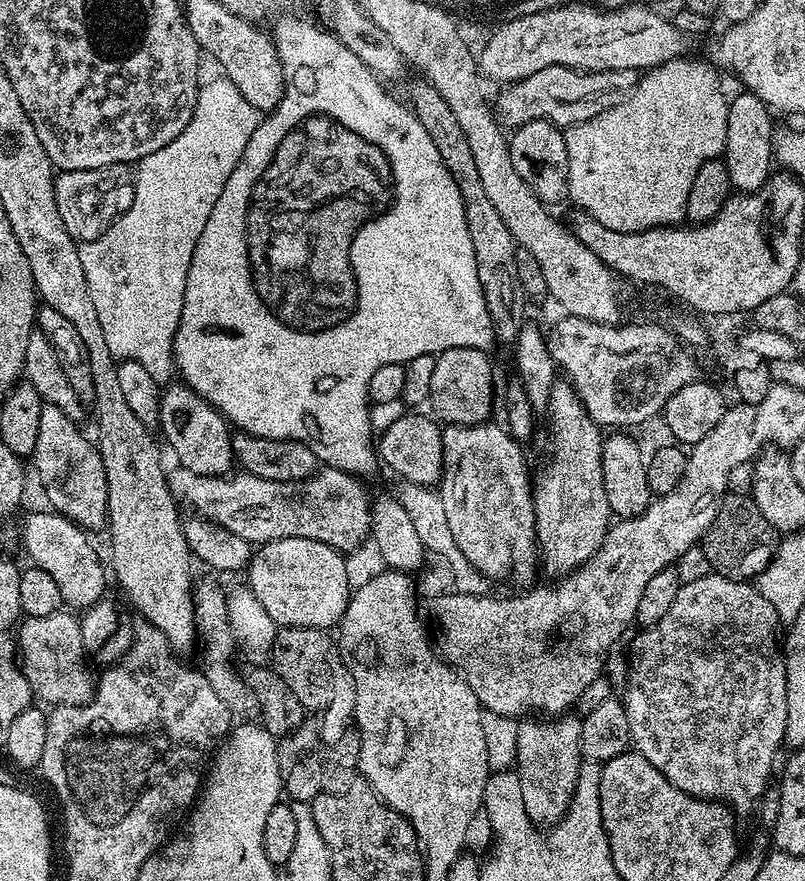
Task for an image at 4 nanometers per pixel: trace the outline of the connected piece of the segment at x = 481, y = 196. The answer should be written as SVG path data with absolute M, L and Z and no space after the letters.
M420 82L412 92L410 107L415 112L418 122L426 126L426 134L430 134L434 146L438 146L438 154L442 154L442 162L446 170L450 170L462 194L466 230L470 230L470 242L474 242L474 262L478 262L478 282L482 282L482 294L486 298L486 306L496 328L496 339L500 342L515 341L525 323L524 304L526 305L522 282L518 282L516 240L510 234L506 222L502 222L502 214L494 210L490 197L486 195L486 189L482 187L482 177L478 175L478 165L474 163L474 154L470 150L470 142L466 142L462 126L458 126L458 118L454 118L454 110L446 106L442 94L438 94L433 84Z

